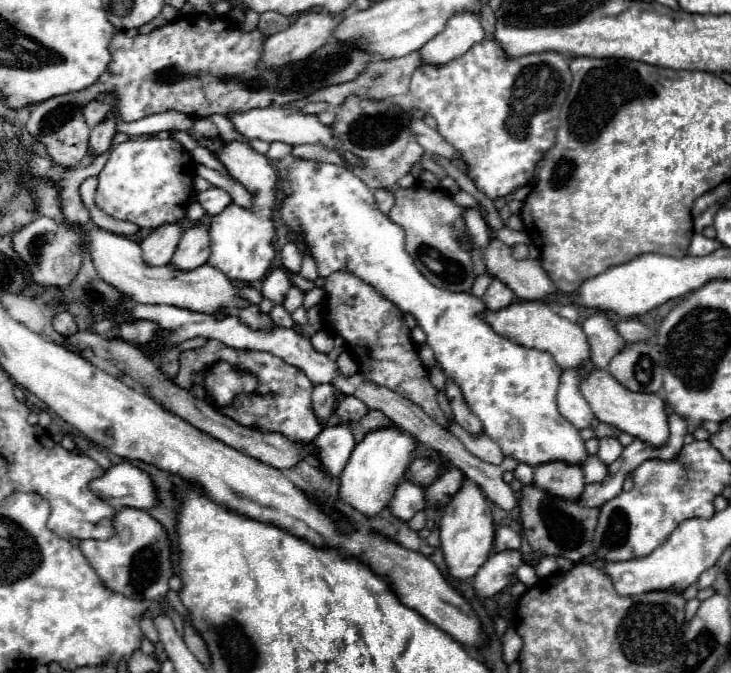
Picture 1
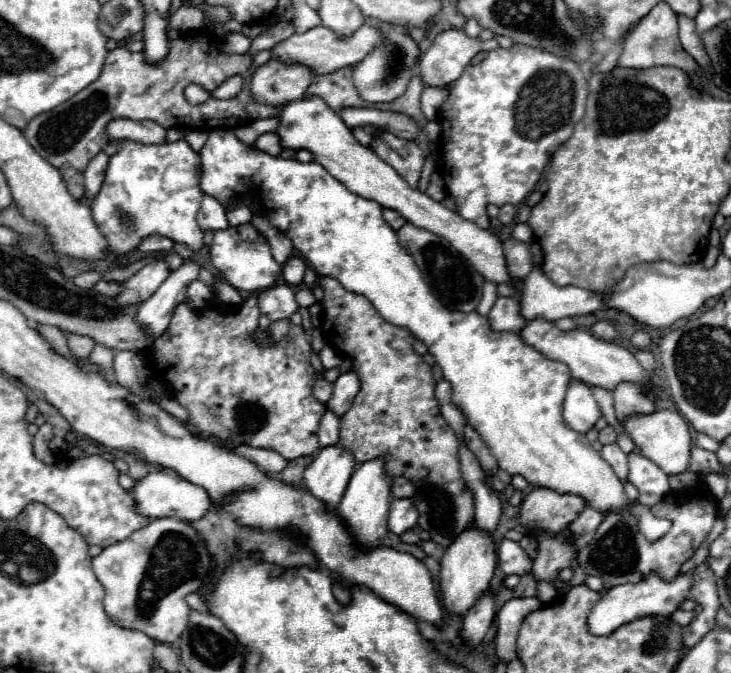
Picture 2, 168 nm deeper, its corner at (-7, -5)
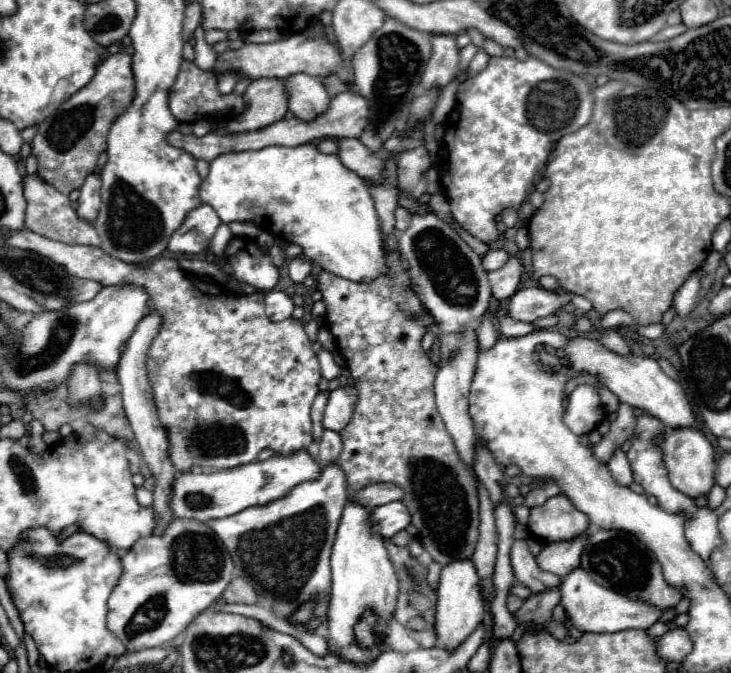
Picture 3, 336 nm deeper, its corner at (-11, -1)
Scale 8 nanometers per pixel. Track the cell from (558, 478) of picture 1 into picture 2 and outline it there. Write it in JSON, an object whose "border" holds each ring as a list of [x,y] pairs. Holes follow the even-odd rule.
{"border":[[[535,488],[531,494],[525,496],[525,500],[521,504],[519,518],[521,518],[523,528],[527,528],[531,532],[541,530],[543,534],[557,536],[557,534],[561,534],[581,514],[583,508],[585,508],[585,502],[579,496],[573,496],[573,494],[557,494],[557,492],[549,490],[549,488]]]}

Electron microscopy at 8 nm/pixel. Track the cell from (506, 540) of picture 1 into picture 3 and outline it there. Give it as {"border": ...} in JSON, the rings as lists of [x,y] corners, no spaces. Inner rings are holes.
{"border":[[[515,540],[511,548],[511,566],[515,572],[515,578],[525,584],[531,592],[543,592],[545,588],[553,588],[561,584],[561,578],[545,572],[539,568],[537,560],[527,548],[525,540]]]}

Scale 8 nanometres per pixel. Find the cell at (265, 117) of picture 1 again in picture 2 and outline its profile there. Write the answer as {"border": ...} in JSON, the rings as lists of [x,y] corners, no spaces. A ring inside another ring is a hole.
{"border":[[[307,96],[299,98],[291,104],[287,104],[281,112],[281,126],[277,128],[277,134],[281,136],[283,148],[305,148],[313,152],[315,160],[331,172],[339,182],[343,182],[351,192],[375,200],[383,208],[391,208],[399,212],[407,222],[415,224],[417,228],[429,230],[441,238],[445,238],[459,254],[463,254],[469,264],[485,278],[495,284],[501,282],[517,282],[511,280],[505,264],[505,256],[501,250],[501,242],[495,234],[489,230],[479,228],[477,224],[471,224],[469,220],[463,220],[457,212],[445,208],[441,202],[431,200],[427,194],[411,188],[387,162],[383,162],[371,148],[365,148],[359,144],[353,136],[353,132],[343,124],[341,116],[327,108],[327,104],[319,96]]]}

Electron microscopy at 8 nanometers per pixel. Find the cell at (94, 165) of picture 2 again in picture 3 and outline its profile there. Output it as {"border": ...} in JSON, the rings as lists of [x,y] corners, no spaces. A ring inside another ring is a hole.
{"border":[[[91,172],[85,178],[85,184],[81,186],[81,196],[79,196],[79,206],[77,206],[77,214],[83,220],[93,222],[97,218],[97,212],[101,206],[99,190],[101,190],[101,176],[99,172]]]}

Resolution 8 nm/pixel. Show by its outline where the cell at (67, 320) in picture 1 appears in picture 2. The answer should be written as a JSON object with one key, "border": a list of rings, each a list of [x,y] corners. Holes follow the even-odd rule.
{"border":[[[69,336],[69,348],[71,348],[71,354],[77,358],[77,360],[87,360],[91,350],[93,350],[95,342],[93,340],[87,340],[87,336]]]}

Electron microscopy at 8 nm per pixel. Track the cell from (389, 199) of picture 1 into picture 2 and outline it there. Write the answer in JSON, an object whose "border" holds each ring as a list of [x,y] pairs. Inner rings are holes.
{"border":[[[387,208],[383,210],[383,218],[387,220],[387,224],[389,224],[393,230],[399,230],[399,228],[407,222],[399,212],[395,212],[395,210],[387,210]]]}

